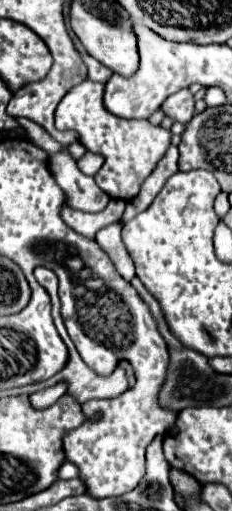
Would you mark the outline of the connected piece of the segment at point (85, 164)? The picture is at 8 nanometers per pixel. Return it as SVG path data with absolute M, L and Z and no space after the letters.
M85 153L79 161L79 169L88 176L94 176L97 171L99 171L99 167L103 165L103 157L101 155L93 155L93 153Z

